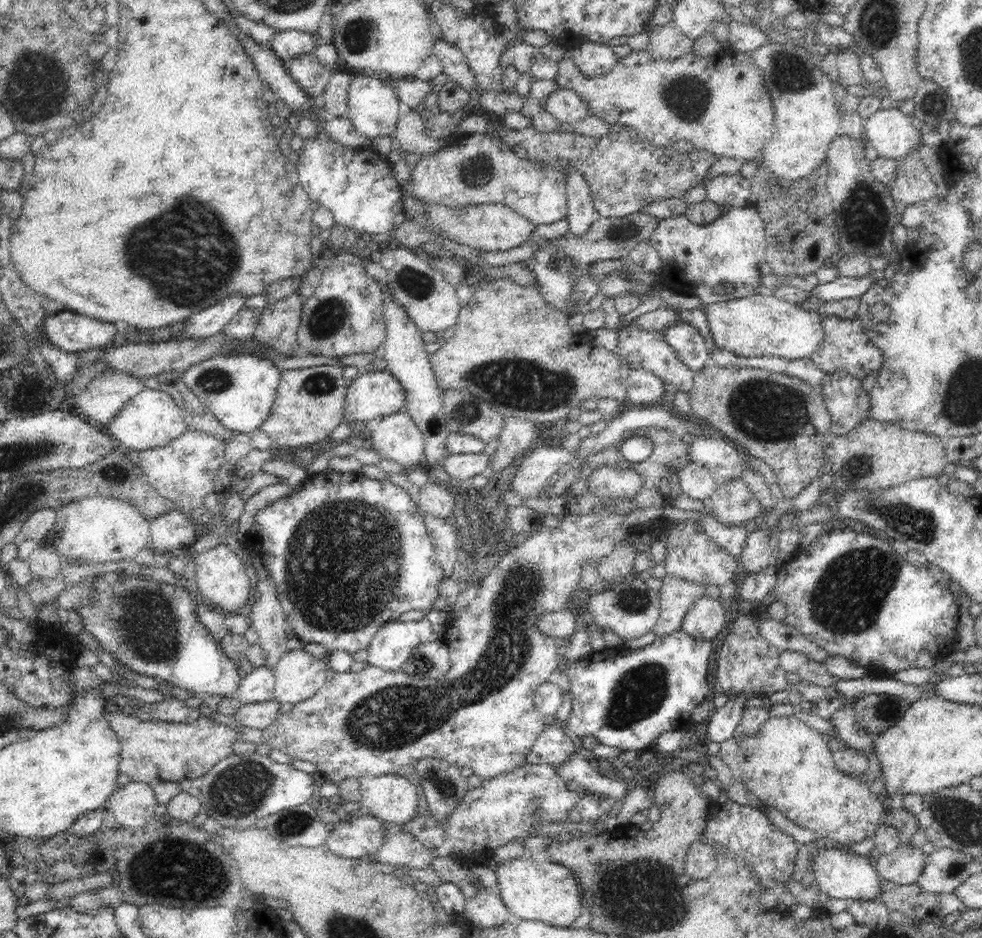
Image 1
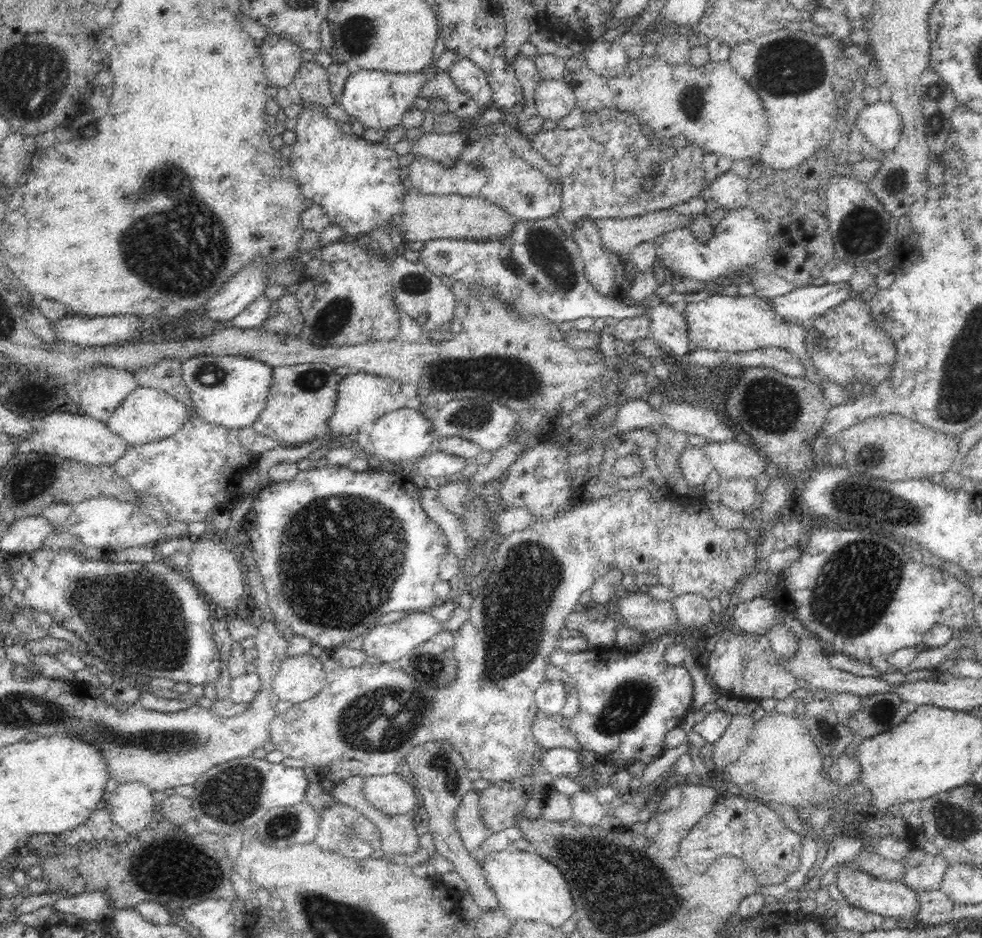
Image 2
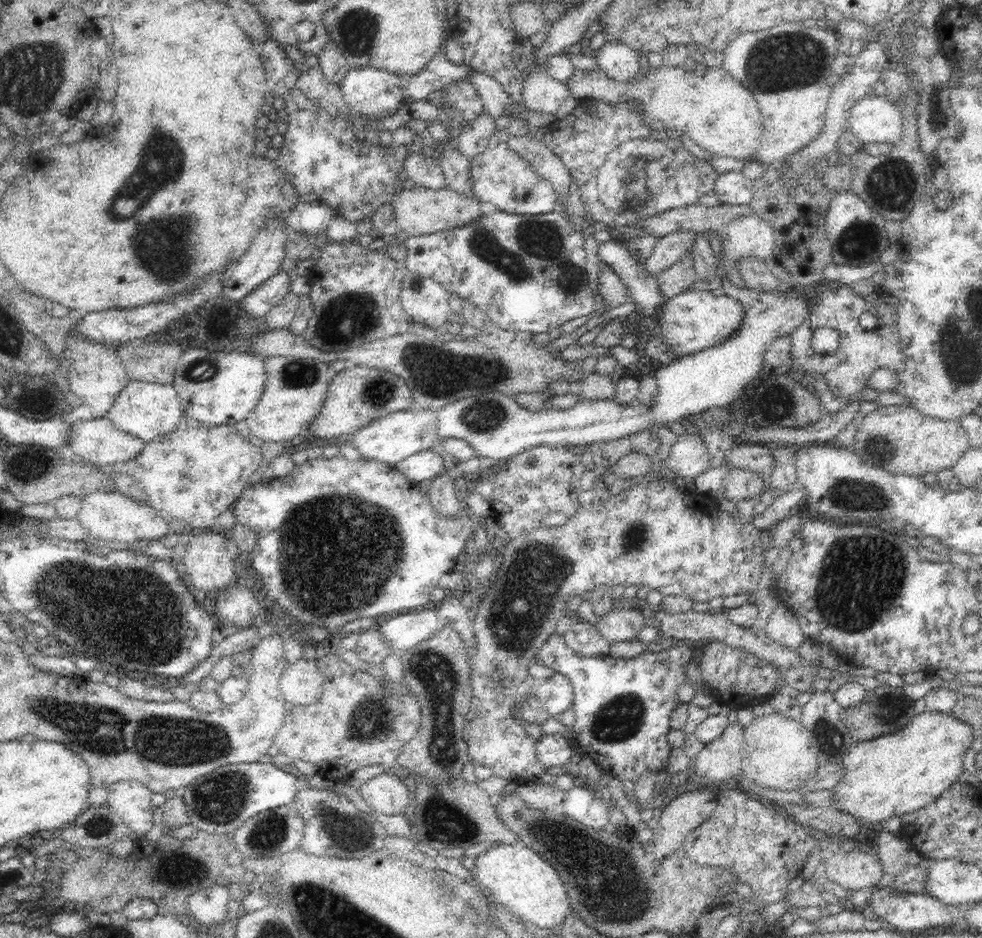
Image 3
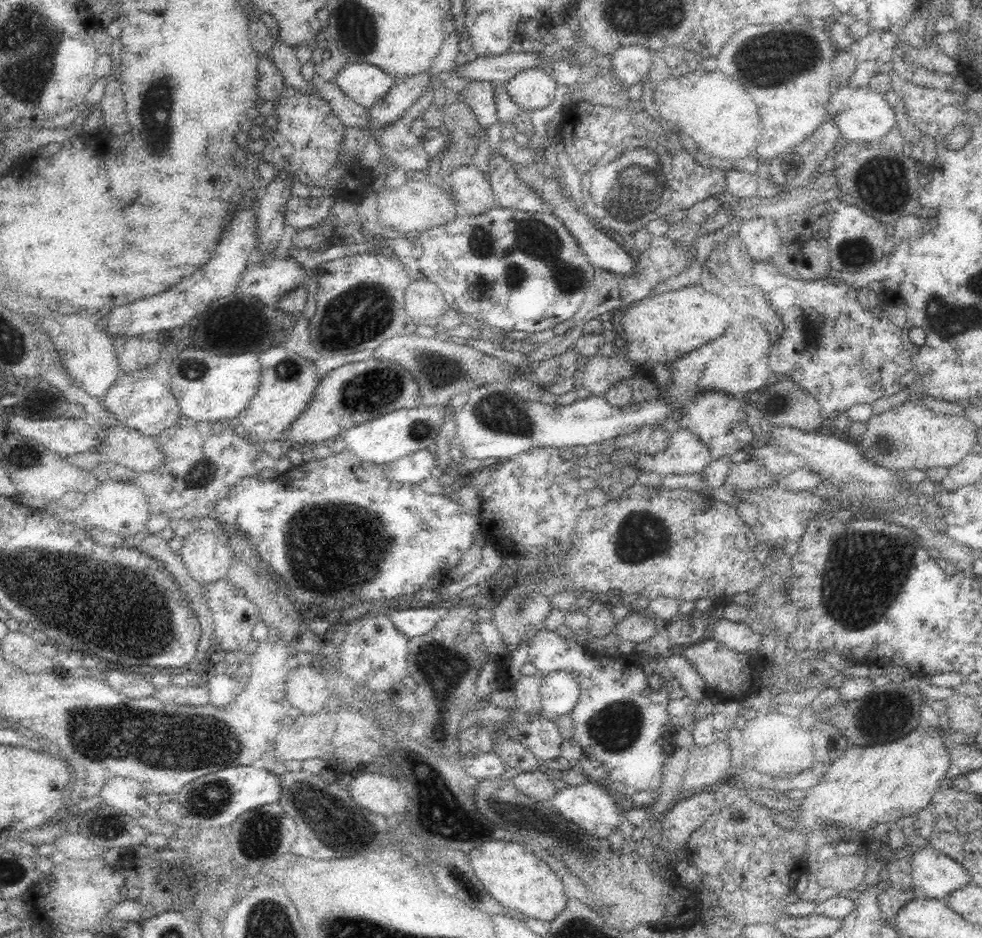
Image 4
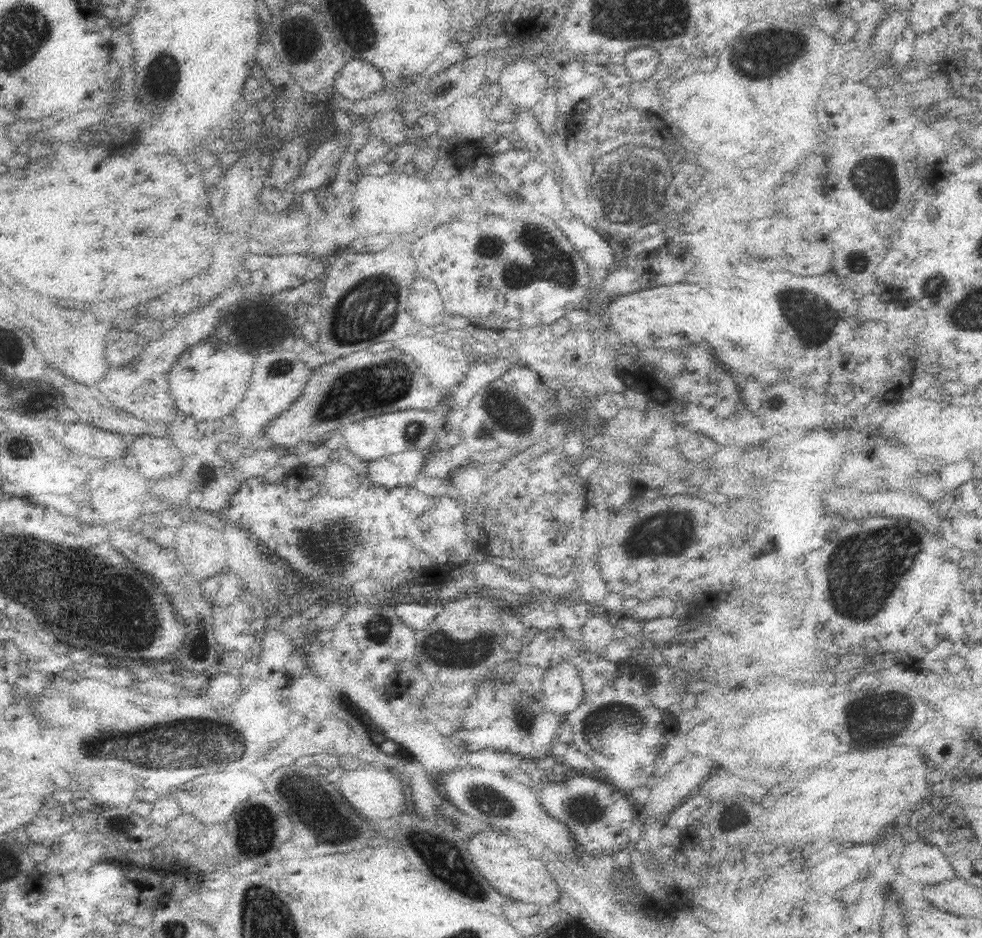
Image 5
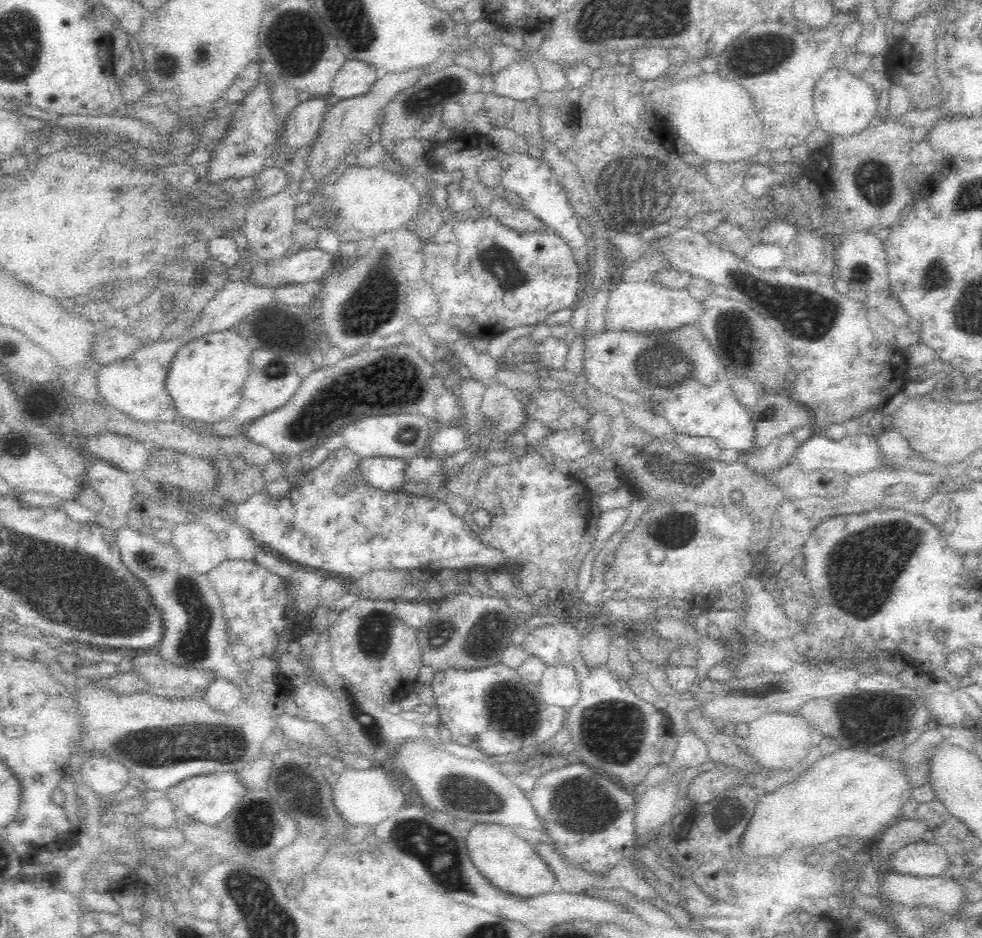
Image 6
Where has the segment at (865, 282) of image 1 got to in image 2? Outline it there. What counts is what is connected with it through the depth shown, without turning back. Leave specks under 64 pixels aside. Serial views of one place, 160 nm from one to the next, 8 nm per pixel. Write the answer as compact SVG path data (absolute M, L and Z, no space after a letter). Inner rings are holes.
M828 283L822 286L806 285L794 287L784 296L767 299L778 316L792 324L809 326L814 318L824 314L829 308L850 299L851 285L845 283Z

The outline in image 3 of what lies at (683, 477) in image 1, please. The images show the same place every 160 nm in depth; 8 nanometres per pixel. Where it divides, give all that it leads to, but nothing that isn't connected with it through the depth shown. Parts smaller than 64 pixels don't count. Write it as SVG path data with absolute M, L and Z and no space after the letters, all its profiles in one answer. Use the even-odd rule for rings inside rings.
M690 431L686 435L677 436L668 457L661 465L670 468L678 476L694 478L712 467L710 457L701 435Z

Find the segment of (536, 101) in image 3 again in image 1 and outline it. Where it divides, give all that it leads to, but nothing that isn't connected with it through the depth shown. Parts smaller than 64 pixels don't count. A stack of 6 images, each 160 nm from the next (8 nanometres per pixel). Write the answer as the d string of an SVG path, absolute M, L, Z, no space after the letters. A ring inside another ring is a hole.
M558 87L548 95L544 104L544 110L550 113L561 124L575 126L586 116L590 116L590 110L586 102L573 90Z

